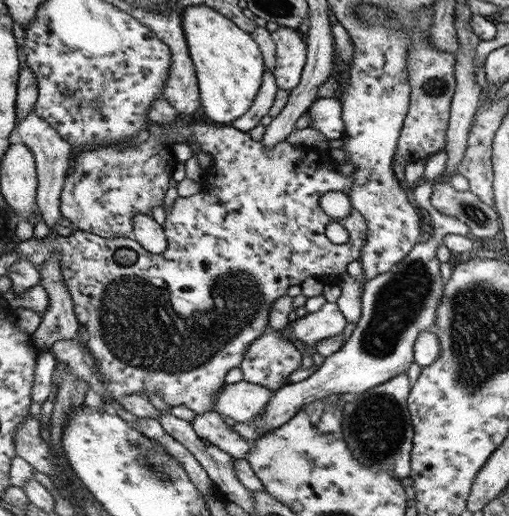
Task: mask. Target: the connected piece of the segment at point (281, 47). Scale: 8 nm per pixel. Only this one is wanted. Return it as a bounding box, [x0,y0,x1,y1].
[271,27,306,94]

